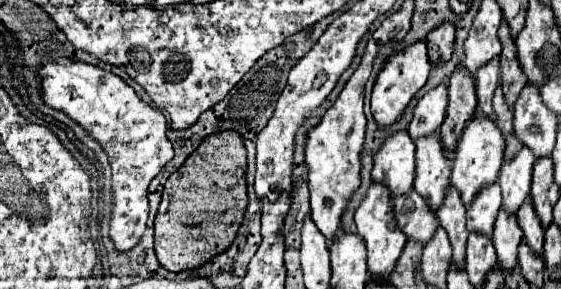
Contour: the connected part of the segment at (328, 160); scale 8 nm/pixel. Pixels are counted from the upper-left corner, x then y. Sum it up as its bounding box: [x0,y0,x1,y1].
[306,40,386,242]

